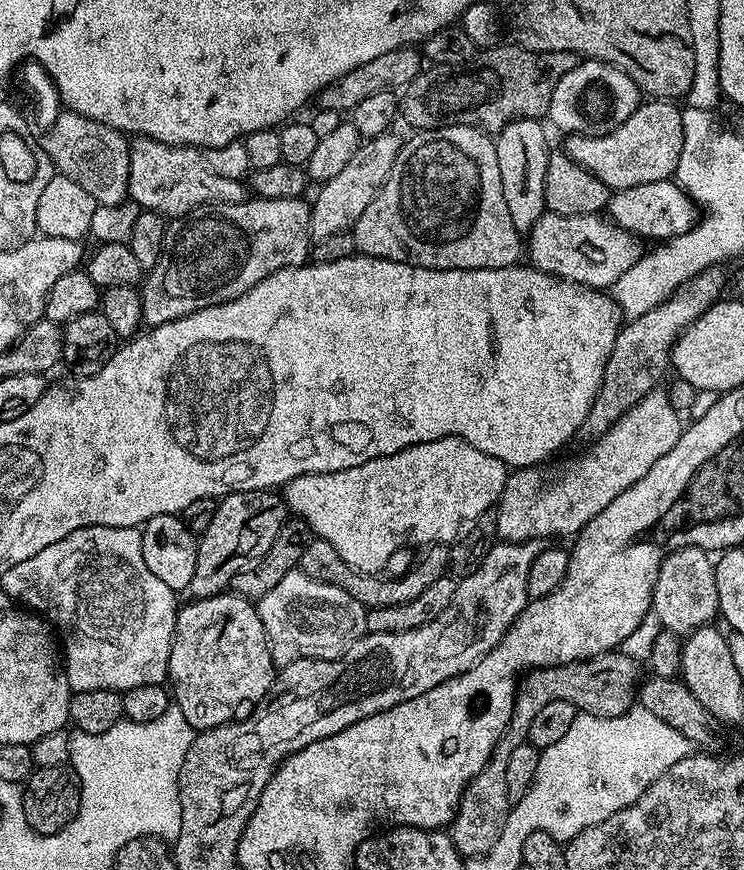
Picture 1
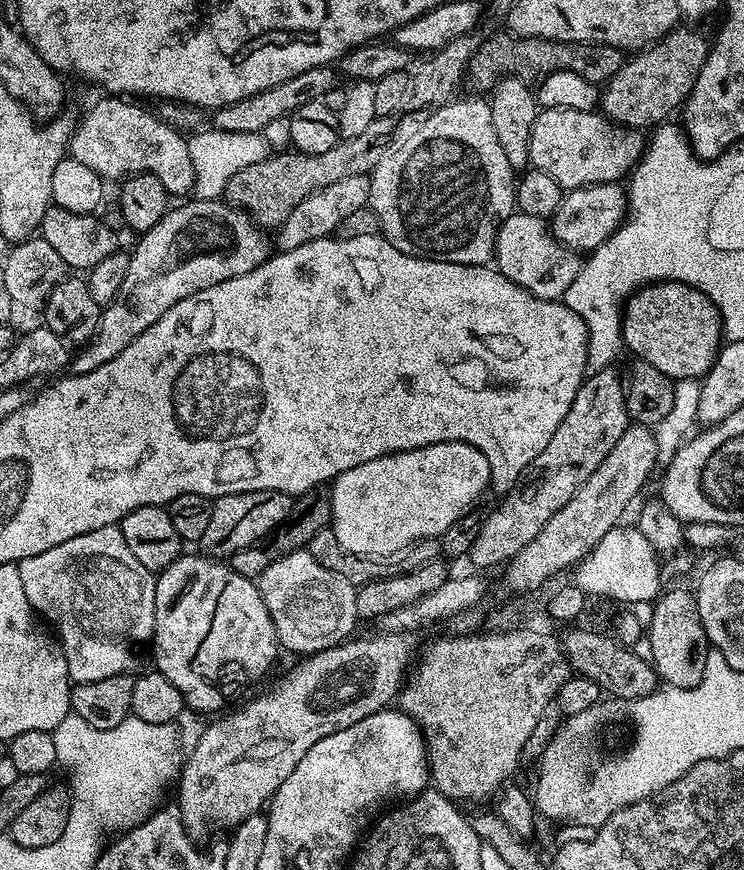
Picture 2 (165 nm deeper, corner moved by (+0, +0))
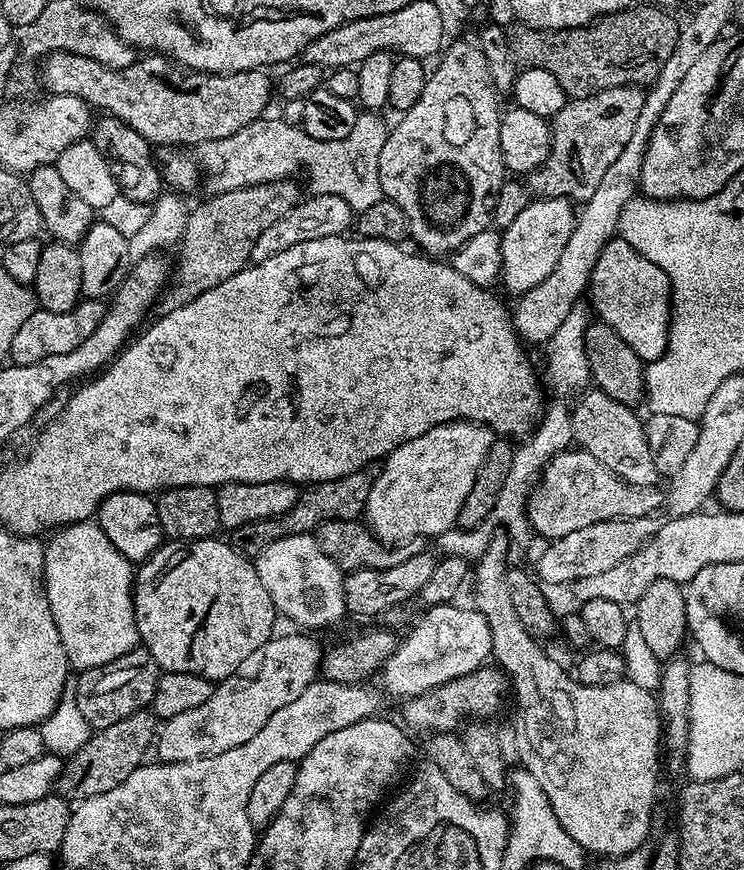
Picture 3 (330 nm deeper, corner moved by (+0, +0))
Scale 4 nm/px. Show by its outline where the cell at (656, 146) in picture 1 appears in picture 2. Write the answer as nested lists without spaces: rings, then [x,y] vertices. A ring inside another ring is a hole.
[[[545,108],[536,113],[528,143],[528,159],[535,171],[550,174],[550,178],[554,178],[561,188],[571,190],[586,188],[589,184],[623,181],[640,163],[645,149],[646,136],[643,131],[609,126],[599,111]]]

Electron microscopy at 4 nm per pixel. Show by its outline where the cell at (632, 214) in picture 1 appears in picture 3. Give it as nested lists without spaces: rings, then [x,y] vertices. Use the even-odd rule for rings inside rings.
[[[536,198],[529,202],[522,210],[522,214],[518,214],[518,218],[514,218],[514,222],[510,222],[510,226],[503,229],[500,238],[502,284],[505,284],[510,291],[516,292],[515,294],[529,292],[534,286],[538,286],[538,282],[542,282],[542,278],[548,277],[550,270],[554,270],[554,266],[558,266],[558,258],[562,258],[562,250],[566,250],[566,242],[570,242],[577,217],[577,209],[563,198]]]

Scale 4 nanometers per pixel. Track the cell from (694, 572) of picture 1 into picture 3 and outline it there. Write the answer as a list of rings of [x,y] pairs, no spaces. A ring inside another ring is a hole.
[[[588,390],[575,401],[572,409],[572,434],[583,451],[594,454],[602,466],[635,487],[655,488],[662,477],[656,465],[656,453],[648,439],[646,424],[636,417],[635,407],[614,402],[605,392]]]

